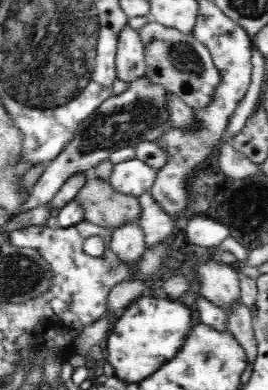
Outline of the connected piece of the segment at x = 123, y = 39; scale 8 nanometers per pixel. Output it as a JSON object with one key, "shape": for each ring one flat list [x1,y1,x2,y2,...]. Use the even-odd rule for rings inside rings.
{"shape":[[128,21,119,31,115,65,120,81,131,83,145,76,145,44,142,42,140,30,130,27]]}

